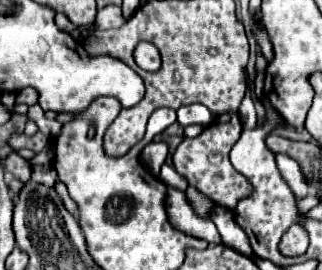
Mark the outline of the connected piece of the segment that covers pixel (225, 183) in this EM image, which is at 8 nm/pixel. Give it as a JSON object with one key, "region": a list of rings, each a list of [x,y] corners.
{"region":[[[224,113],[224,115],[218,115],[218,119],[212,121],[208,127],[204,127],[204,131],[198,137],[184,139],[172,153],[174,169],[182,177],[186,177],[188,185],[210,195],[218,205],[222,205],[226,209],[234,209],[236,203],[242,197],[246,197],[246,193],[250,193],[250,183],[240,173],[236,173],[228,161],[228,153],[230,153],[232,145],[238,141],[240,131],[242,131],[240,115]]]}

